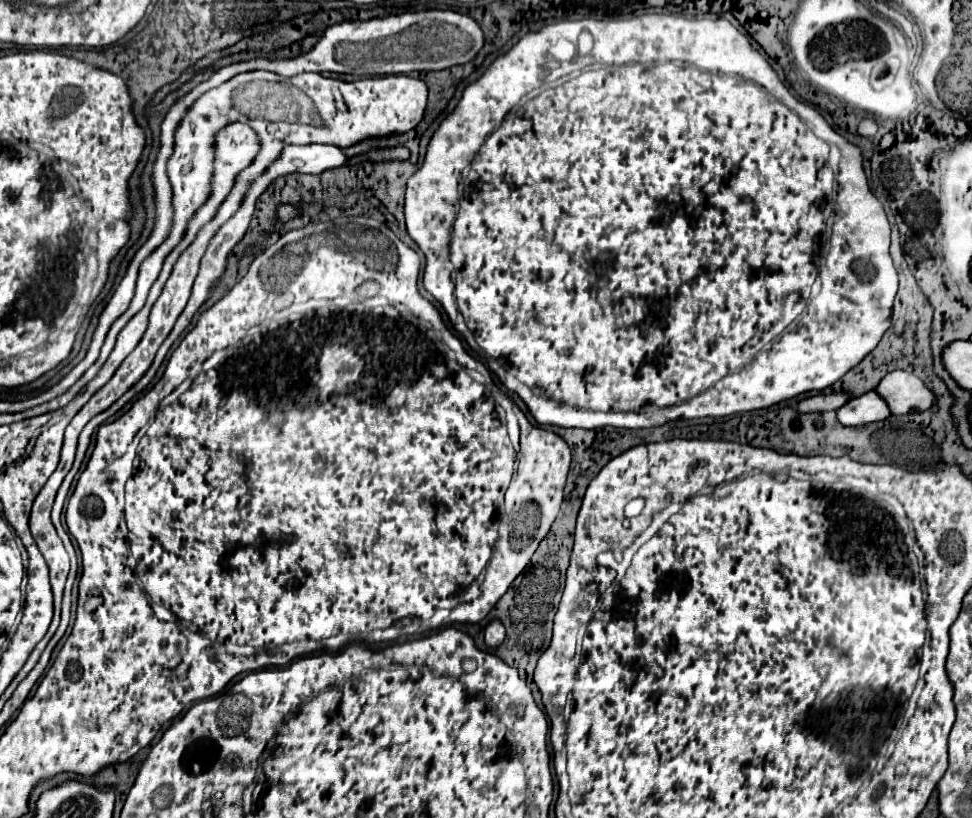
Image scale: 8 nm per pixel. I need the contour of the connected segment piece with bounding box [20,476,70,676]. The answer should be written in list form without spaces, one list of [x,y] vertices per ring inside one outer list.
[[[52,476],[52,478],[44,484],[44,488],[40,490],[40,494],[36,496],[34,506],[32,506],[32,512],[30,512],[30,532],[32,532],[32,538],[36,540],[36,546],[38,546],[38,550],[42,552],[42,556],[44,556],[48,568],[50,568],[50,584],[52,584],[52,592],[54,592],[54,620],[52,620],[52,624],[50,624],[50,628],[48,628],[44,640],[42,640],[40,644],[36,644],[36,648],[32,650],[32,654],[30,654],[30,658],[26,660],[24,670],[20,672],[20,676],[24,676],[24,674],[28,672],[28,668],[34,666],[34,664],[38,662],[38,658],[40,658],[40,654],[44,652],[48,640],[54,636],[54,632],[56,632],[56,628],[58,628],[58,624],[60,624],[60,602],[62,602],[62,590],[64,590],[64,582],[66,582],[66,576],[68,576],[68,568],[70,568],[70,564],[68,564],[68,554],[66,554],[66,550],[64,550],[64,544],[62,544],[60,536],[56,534],[56,528],[54,528],[54,524],[52,524],[52,520],[50,520],[50,510],[52,510],[52,502],[54,502],[54,496],[56,496],[56,488],[58,488],[58,478]]]

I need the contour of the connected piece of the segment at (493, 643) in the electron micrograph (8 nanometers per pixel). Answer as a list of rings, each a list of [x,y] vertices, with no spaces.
[[[494,620],[494,622],[490,622],[488,626],[486,626],[486,646],[490,646],[490,648],[496,648],[496,646],[500,646],[502,642],[504,642],[504,626],[498,622],[498,620]]]

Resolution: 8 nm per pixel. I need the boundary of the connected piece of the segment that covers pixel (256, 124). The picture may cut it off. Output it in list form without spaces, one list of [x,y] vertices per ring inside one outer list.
[[[304,72],[296,74],[292,78],[284,78],[290,84],[302,88],[302,92],[308,92],[308,96],[324,96],[314,98],[314,104],[318,106],[318,114],[322,118],[320,126],[306,126],[306,124],[280,124],[280,122],[264,122],[264,120],[248,120],[248,126],[260,136],[260,150],[251,165],[242,172],[238,172],[234,186],[226,200],[220,204],[216,216],[212,220],[214,228],[222,226],[240,206],[242,196],[253,182],[268,168],[268,164],[276,158],[276,154],[286,144],[312,144],[312,142],[324,142],[334,144],[340,148],[346,148],[354,142],[360,142],[368,136],[388,136],[392,132],[406,132],[414,128],[424,114],[426,98],[428,98],[428,86],[424,80],[410,78],[404,74],[398,76],[380,76],[380,78],[362,78],[356,82],[344,82],[338,78],[326,78],[316,72]]]

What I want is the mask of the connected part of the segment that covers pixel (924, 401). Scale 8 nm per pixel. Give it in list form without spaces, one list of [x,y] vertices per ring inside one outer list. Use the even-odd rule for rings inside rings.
[[[894,370],[888,372],[876,386],[876,394],[880,394],[892,414],[908,414],[916,410],[928,408],[936,396],[910,372]]]

